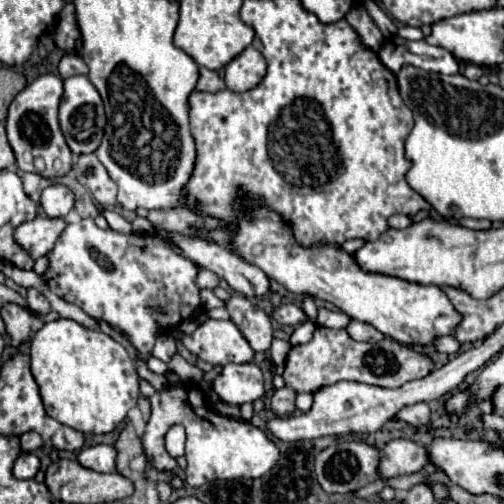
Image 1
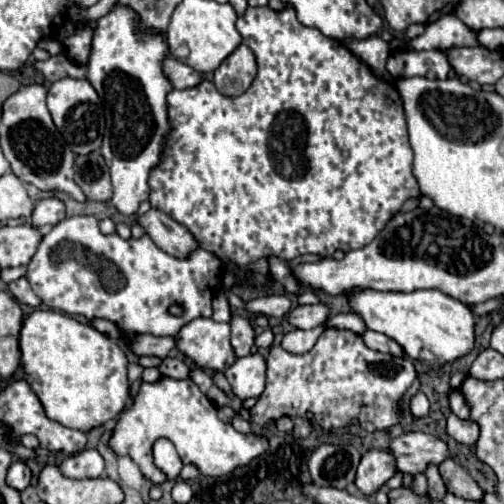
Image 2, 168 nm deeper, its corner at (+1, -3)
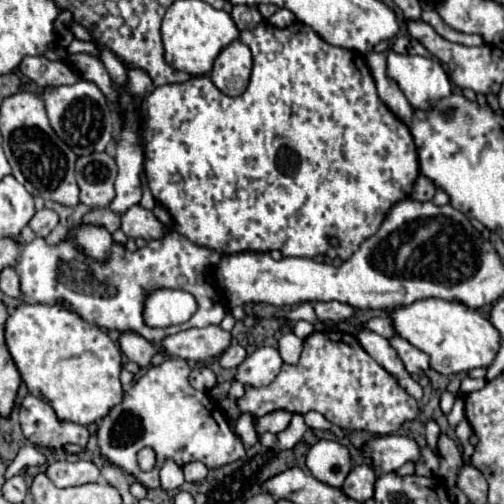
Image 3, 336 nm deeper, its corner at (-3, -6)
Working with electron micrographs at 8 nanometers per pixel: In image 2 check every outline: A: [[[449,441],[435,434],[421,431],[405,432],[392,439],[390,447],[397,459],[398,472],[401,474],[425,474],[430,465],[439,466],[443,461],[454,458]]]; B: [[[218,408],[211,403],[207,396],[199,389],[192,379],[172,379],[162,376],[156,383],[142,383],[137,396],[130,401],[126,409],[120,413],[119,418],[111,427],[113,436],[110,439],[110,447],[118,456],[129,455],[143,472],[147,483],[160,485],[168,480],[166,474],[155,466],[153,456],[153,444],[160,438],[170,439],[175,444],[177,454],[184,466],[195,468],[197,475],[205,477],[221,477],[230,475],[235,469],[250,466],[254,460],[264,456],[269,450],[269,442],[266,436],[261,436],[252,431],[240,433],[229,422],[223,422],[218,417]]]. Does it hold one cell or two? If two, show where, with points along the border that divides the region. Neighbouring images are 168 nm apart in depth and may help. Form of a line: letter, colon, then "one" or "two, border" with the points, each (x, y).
A: one
B: one

